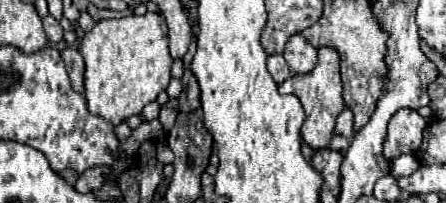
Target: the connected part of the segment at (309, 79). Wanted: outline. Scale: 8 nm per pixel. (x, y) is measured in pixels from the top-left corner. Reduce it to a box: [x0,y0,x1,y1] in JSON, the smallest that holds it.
[279,48,345,150]

